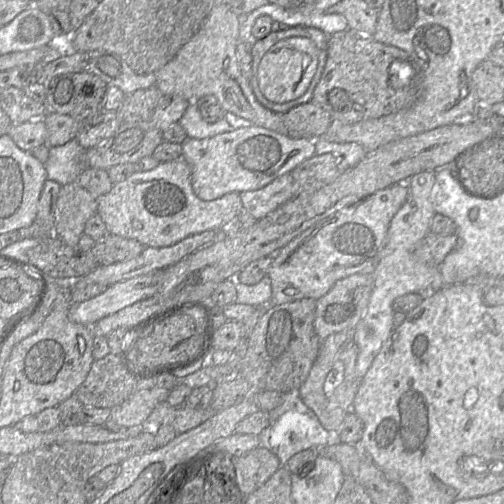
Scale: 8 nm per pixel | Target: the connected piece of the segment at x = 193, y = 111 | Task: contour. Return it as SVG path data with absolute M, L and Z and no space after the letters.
M196 101L190 102L179 124L185 130L188 138L205 139L217 134L235 130L224 118L214 123L206 122L200 113Z

